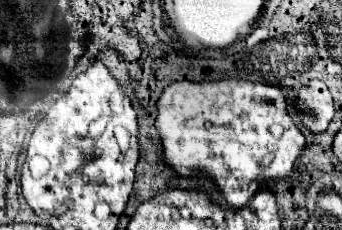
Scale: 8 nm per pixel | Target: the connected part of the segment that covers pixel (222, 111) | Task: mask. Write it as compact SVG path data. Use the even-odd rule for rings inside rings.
M217 80L217 82L171 82L163 88L157 100L157 118L155 128L161 136L163 144L163 162L175 172L183 174L189 168L203 168L207 180L211 180L221 196L225 198L227 206L243 208L255 193L261 188L261 180L275 180L291 176L295 162L303 154L305 136L295 126L289 110L285 94L277 86L265 86L261 82L247 82L247 80ZM209 122L231 122L231 124L217 124L209 128ZM233 122L275 122L275 132L237 132L241 130Z

